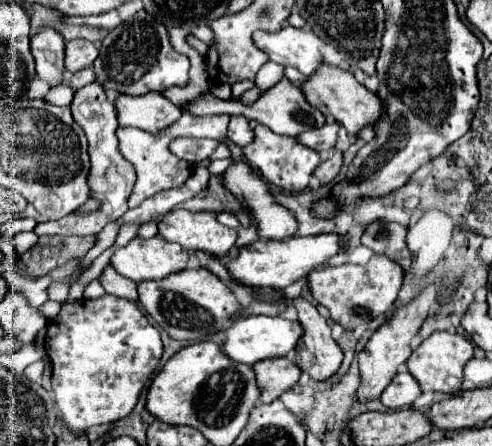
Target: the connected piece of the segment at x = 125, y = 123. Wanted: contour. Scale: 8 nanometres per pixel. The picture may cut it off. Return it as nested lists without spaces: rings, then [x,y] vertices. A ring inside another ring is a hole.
[[[145,93],[139,97],[119,95],[115,99],[117,121],[121,127],[139,127],[149,133],[159,133],[181,117],[179,107],[161,93]]]

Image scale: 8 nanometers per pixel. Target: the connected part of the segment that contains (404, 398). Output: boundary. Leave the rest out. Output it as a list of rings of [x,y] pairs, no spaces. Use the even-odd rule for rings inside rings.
[[[397,373],[387,389],[381,393],[381,403],[389,409],[403,409],[413,405],[419,395],[419,383],[411,373]]]

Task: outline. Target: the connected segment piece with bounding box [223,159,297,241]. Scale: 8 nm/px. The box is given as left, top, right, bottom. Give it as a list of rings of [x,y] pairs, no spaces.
[[[241,159],[235,161],[235,163],[223,173],[223,179],[225,179],[225,187],[231,189],[231,191],[239,197],[239,201],[251,211],[251,215],[259,221],[259,235],[261,235],[261,237],[281,241],[281,239],[289,239],[289,237],[295,235],[295,231],[297,231],[297,221],[295,221],[295,217],[293,217],[285,207],[273,203],[273,197],[269,195],[267,185],[255,175],[255,171],[253,171],[247,163],[243,163]]]

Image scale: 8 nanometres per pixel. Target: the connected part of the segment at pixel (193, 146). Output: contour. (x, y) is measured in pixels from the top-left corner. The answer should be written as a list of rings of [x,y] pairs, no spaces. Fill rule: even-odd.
[[[179,137],[179,139],[171,141],[171,151],[185,161],[201,163],[217,149],[217,145],[219,143],[213,141],[213,139],[185,139],[185,137]]]

